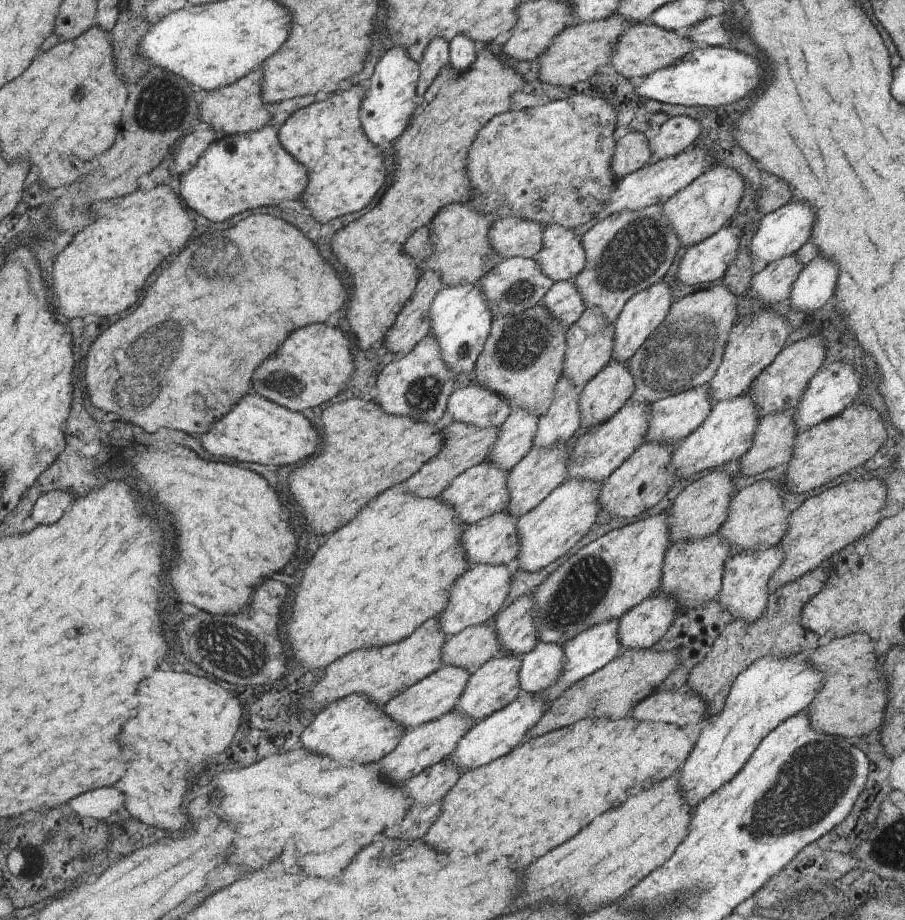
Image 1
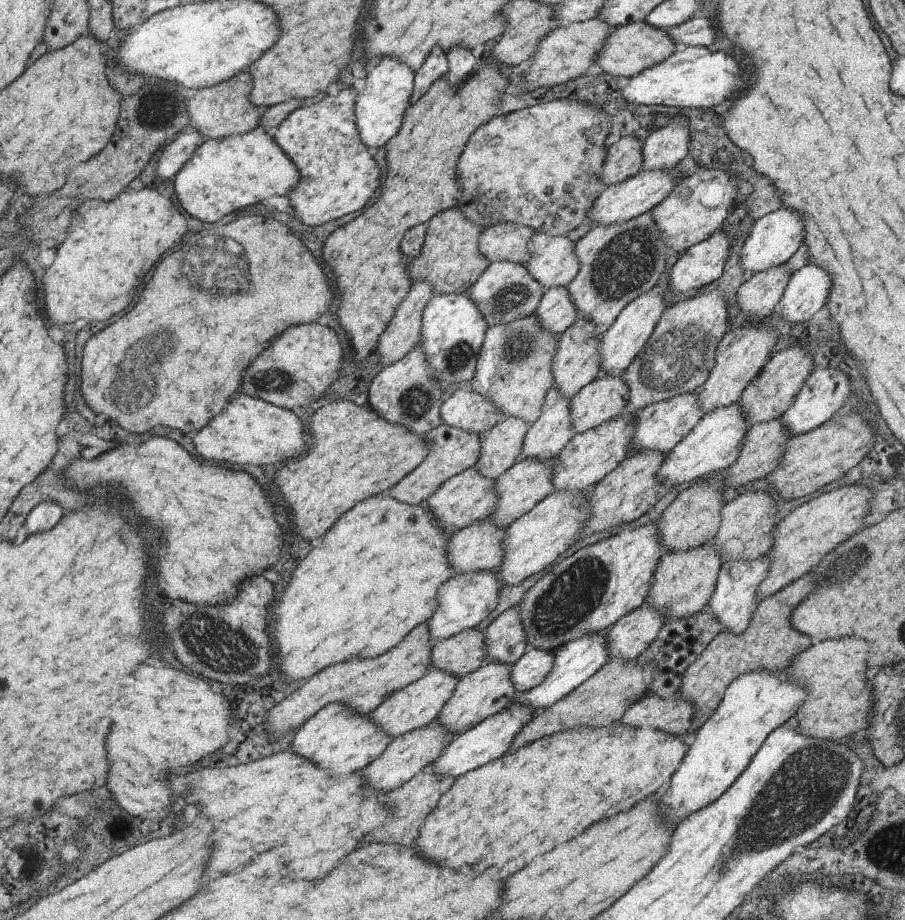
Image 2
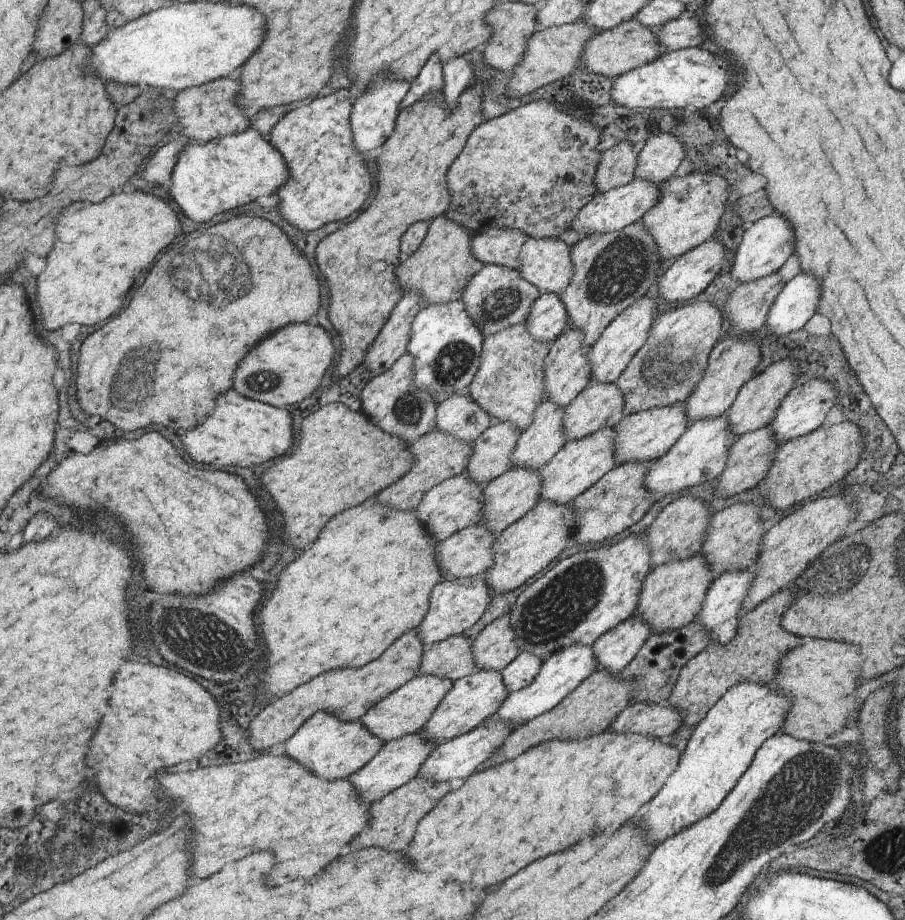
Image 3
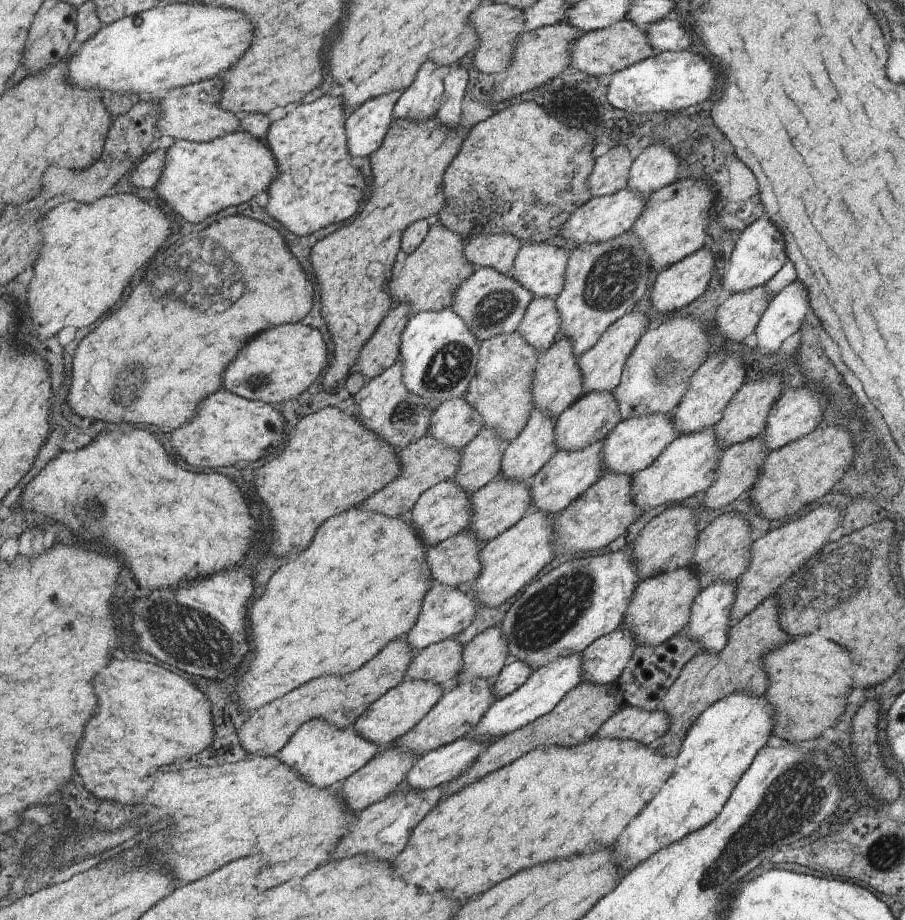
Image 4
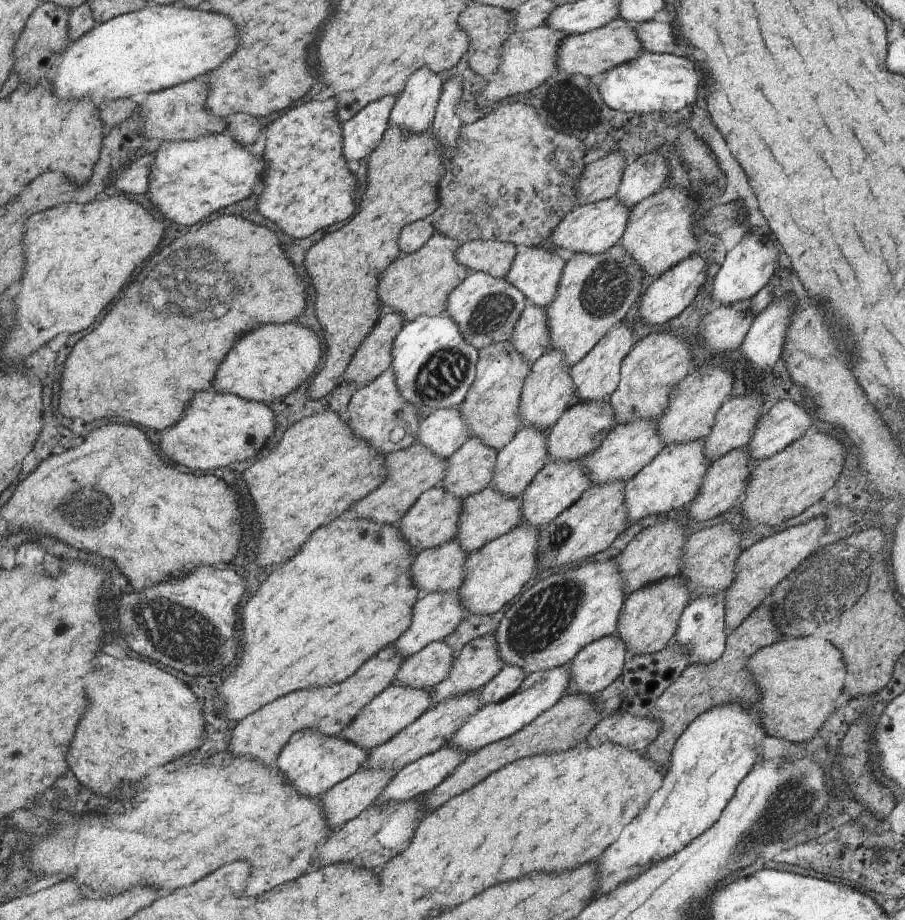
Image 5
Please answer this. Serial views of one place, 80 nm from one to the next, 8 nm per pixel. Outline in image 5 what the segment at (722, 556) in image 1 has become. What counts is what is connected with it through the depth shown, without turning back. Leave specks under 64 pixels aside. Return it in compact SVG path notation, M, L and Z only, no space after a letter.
M678 574L664 577L629 593L621 608L616 630L616 634L627 646L629 656L655 653L666 647L674 638L682 611L691 600L691 590Z

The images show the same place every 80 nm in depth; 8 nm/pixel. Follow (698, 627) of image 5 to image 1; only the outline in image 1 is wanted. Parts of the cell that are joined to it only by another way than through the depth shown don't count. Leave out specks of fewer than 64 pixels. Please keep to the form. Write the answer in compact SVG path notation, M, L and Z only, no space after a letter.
M778 545L759 551L742 551L730 556L725 562L721 591L717 598L727 606L734 619L746 619L749 623L758 620L767 611L769 596L769 580L784 562L785 552Z

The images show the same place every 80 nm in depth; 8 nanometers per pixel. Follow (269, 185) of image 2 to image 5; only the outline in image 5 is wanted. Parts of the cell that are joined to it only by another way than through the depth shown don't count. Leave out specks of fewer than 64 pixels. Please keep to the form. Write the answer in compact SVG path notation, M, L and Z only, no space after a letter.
M220 133L193 141L168 141L155 152L149 176L150 200L171 221L197 226L206 216L252 194L256 186L256 166L266 170L263 155L252 154L232 135Z

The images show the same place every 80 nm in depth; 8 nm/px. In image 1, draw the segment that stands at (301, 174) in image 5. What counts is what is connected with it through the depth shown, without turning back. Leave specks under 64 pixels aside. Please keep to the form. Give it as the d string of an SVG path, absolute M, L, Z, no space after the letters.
M355 84L342 94L298 109L280 128L280 143L309 172L309 186L300 200L306 204L306 213L312 214L320 222L328 222L344 214L358 212L366 208L386 182L386 166L380 150L374 146L361 124L361 107L368 88Z

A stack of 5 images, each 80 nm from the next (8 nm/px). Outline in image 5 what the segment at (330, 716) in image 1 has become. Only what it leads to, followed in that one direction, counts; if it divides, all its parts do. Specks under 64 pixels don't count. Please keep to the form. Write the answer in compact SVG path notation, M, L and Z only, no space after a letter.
M305 728L291 736L290 742L280 751L275 766L285 774L287 781L292 783L297 791L309 797L321 797L335 784L360 770L368 760L369 754L370 750L364 750L360 745L342 736L328 736L318 729Z

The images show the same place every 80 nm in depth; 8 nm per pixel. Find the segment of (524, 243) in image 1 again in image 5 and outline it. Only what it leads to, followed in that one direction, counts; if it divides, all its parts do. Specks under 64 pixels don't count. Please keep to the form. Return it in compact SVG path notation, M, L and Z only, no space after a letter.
M474 239L458 246L457 261L472 272L482 271L493 277L505 278L516 256L511 242Z

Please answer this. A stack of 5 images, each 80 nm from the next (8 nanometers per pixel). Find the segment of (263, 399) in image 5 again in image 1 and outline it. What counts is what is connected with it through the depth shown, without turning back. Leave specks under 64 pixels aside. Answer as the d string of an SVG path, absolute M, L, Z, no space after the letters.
M312 324L300 328L284 348L276 351L256 370L251 393L301 413L334 398L345 389L354 371L355 356L350 352L348 338L338 328Z

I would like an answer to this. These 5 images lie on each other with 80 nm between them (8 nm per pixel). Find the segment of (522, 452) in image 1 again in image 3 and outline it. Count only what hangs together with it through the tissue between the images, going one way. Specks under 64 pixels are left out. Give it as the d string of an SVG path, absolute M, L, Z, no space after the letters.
M494 421L474 441L472 460L465 472L482 484L498 479L513 466L512 454L521 438L521 430L508 421Z

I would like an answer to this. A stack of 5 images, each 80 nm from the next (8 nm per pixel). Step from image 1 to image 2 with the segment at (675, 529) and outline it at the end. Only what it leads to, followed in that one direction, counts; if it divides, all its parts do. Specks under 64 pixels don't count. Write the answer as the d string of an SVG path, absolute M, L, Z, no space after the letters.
M712 475L703 482L683 489L674 501L664 509L658 521L661 554L670 551L687 551L689 548L712 542L721 523L721 510L725 505L722 494L725 490L723 475Z

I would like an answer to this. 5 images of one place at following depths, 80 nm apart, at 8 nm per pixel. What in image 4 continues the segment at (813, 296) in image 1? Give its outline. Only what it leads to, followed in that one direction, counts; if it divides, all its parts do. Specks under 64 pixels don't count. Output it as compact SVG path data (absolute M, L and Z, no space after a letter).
M796 279L785 286L771 301L756 325L754 349L766 354L776 352L782 342L800 331L808 314L808 290Z

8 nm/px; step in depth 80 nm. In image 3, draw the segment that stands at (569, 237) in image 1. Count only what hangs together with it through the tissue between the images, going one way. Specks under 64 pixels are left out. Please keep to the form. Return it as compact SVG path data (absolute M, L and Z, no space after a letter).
M527 237L521 252L521 266L518 270L521 275L534 286L537 286L540 293L564 292L574 276L574 267L571 259L571 247L560 238L534 238Z

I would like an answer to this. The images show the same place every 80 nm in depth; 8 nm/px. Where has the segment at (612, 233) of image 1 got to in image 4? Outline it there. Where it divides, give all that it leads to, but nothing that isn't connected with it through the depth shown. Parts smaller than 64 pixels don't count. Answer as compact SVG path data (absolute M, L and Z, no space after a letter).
M633 230L623 232L619 237L601 243L582 243L569 252L565 285L555 298L555 305L561 318L561 328L557 340L568 337L573 342L573 353L577 358L590 350L600 340L602 333L615 321L621 319L628 310L635 309L638 301L646 294L654 278L653 266L638 235Z

